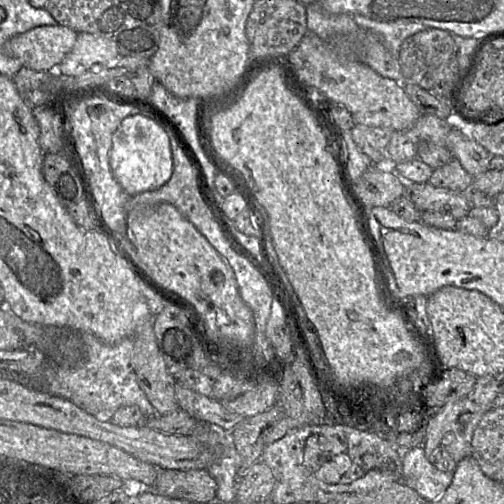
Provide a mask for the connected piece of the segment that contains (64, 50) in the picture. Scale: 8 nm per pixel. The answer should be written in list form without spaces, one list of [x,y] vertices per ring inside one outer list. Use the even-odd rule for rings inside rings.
[[[60,24],[38,26],[11,37],[3,45],[3,53],[17,58],[22,65],[35,71],[54,70],[75,45],[78,33]]]

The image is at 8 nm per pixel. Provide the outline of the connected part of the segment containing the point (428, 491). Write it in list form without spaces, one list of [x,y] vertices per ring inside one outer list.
[[[422,446],[402,455],[402,482],[415,490],[425,502],[443,496],[453,479],[453,472],[442,472],[425,457]]]

